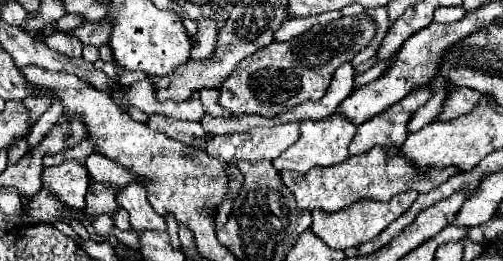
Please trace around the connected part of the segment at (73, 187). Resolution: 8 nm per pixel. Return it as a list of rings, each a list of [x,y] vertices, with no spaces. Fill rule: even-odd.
[[[66,158],[62,164],[48,168],[42,174],[42,182],[46,188],[50,188],[58,198],[72,206],[72,208],[84,208],[84,194],[90,182],[86,166],[76,158]]]

